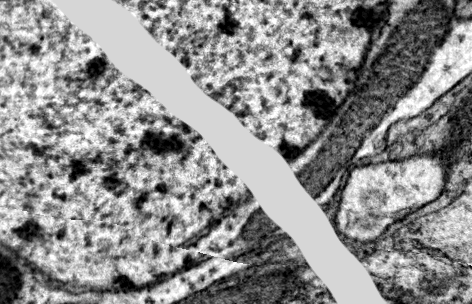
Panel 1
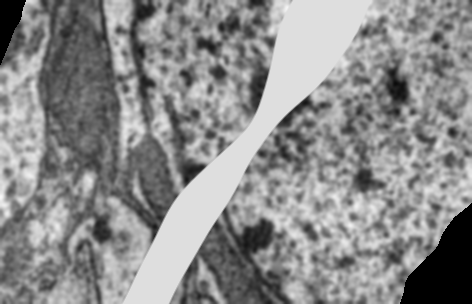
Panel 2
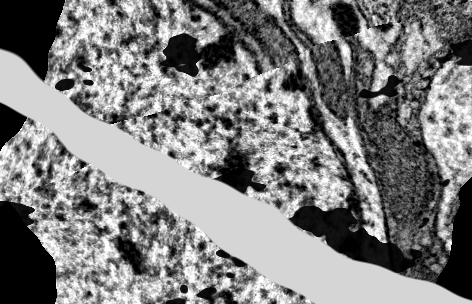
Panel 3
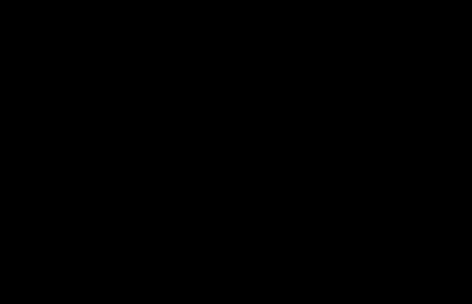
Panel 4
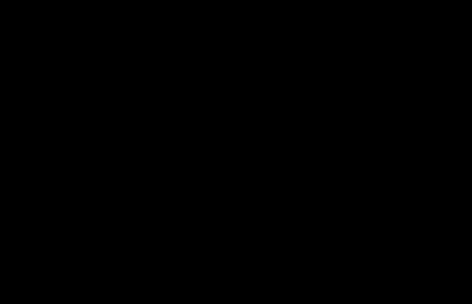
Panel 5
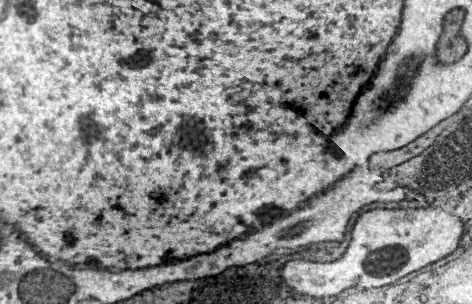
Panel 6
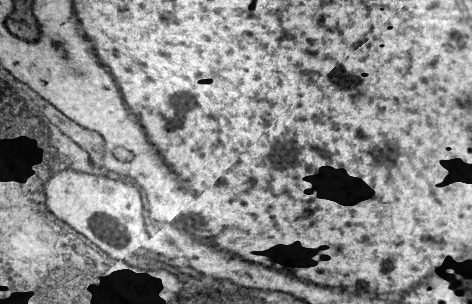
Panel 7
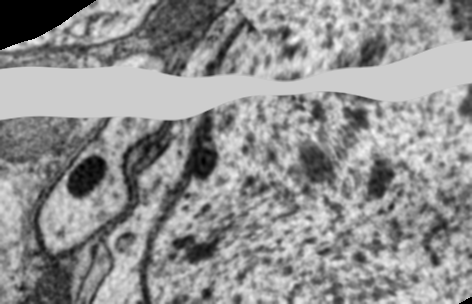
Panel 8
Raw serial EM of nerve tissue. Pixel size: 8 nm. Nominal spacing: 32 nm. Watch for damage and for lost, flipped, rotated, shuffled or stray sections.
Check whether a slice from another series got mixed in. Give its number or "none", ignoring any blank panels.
none

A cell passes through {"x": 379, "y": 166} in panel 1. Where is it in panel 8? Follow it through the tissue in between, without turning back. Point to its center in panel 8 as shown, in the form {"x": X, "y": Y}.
{"x": 95, "y": 190}

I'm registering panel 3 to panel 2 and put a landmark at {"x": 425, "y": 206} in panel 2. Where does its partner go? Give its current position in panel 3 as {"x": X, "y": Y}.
{"x": 36, "y": 142}

